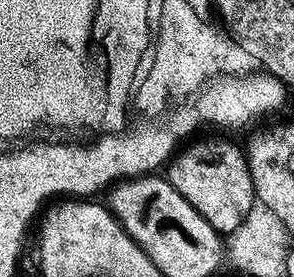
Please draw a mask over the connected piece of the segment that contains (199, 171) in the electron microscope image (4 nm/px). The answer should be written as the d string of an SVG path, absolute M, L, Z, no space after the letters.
M221 139L218 143L193 147L180 155L181 152L168 164L169 184L179 193L183 193L183 197L187 197L187 201L193 206L194 212L202 215L222 236L233 236L257 203L246 152Z

